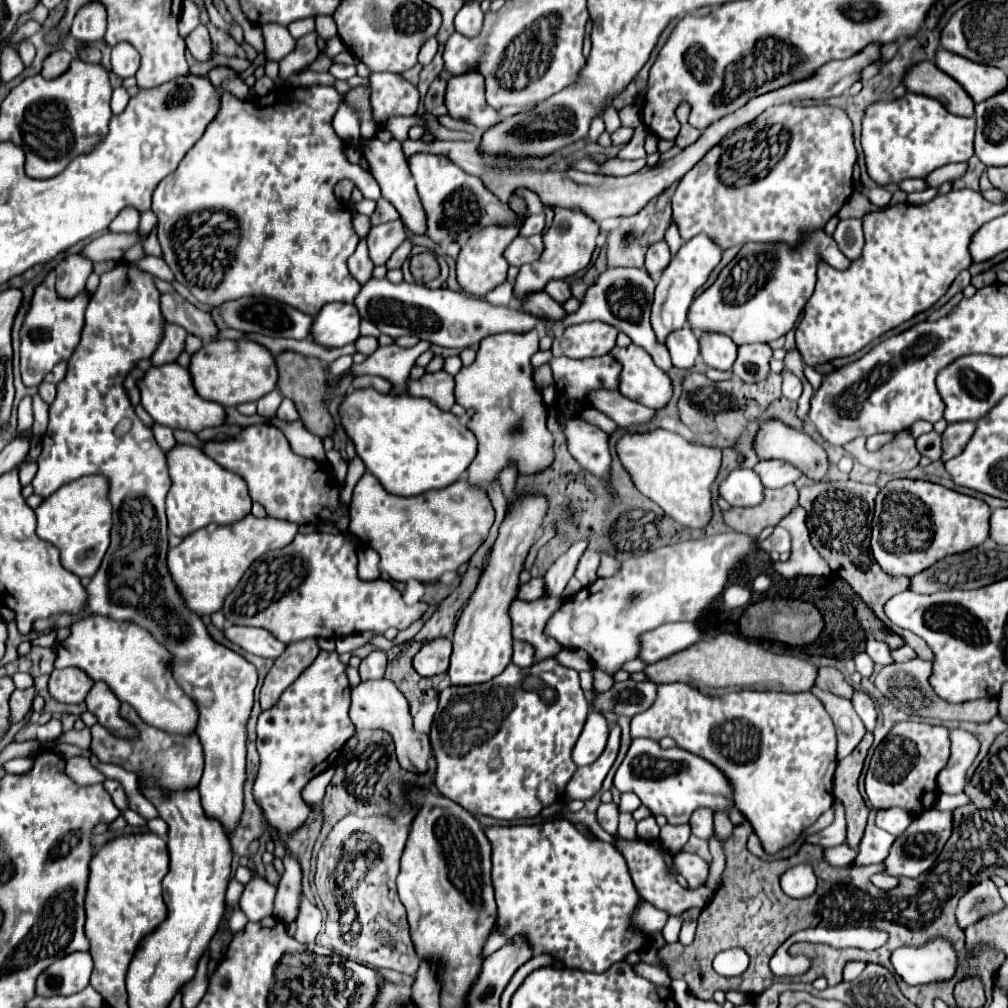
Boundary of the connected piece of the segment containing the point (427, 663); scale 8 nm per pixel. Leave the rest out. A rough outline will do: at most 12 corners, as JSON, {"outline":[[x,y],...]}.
{"outline":[[437,637],[413,657],[423,677],[449,669],[451,639]]}

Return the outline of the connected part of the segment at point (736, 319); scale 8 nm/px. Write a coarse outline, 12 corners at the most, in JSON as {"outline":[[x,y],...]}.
{"outline":[[835,239],[747,243],[691,303],[695,337],[769,343],[793,329]]}

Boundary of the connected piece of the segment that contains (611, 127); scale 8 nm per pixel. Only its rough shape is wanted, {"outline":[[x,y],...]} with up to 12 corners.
{"outline":[[607,107],[603,121],[607,133],[615,133],[621,127],[615,107]]}

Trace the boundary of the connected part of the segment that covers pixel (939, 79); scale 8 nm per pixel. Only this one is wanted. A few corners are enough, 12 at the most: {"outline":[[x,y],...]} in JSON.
{"outline":[[935,63],[905,77],[913,93],[941,101],[953,115],[973,115],[971,95]]}

